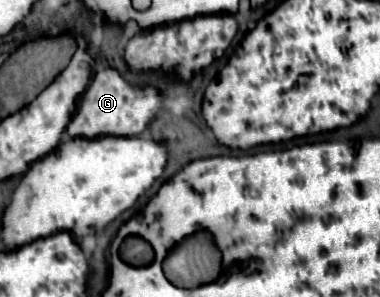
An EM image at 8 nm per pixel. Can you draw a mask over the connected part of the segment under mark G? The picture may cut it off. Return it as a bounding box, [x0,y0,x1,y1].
[66,69,160,139]

